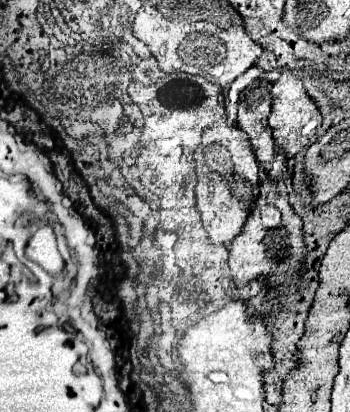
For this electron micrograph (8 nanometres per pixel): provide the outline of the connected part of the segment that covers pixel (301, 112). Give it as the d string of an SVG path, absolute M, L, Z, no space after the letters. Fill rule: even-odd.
M284 69L280 79L272 87L274 101L272 101L272 113L268 117L268 123L272 127L272 133L276 135L276 147L286 151L288 157L294 157L300 149L304 149L310 141L312 135L318 133L322 127L322 113L318 109L318 103L306 93L304 87L304 69Z

